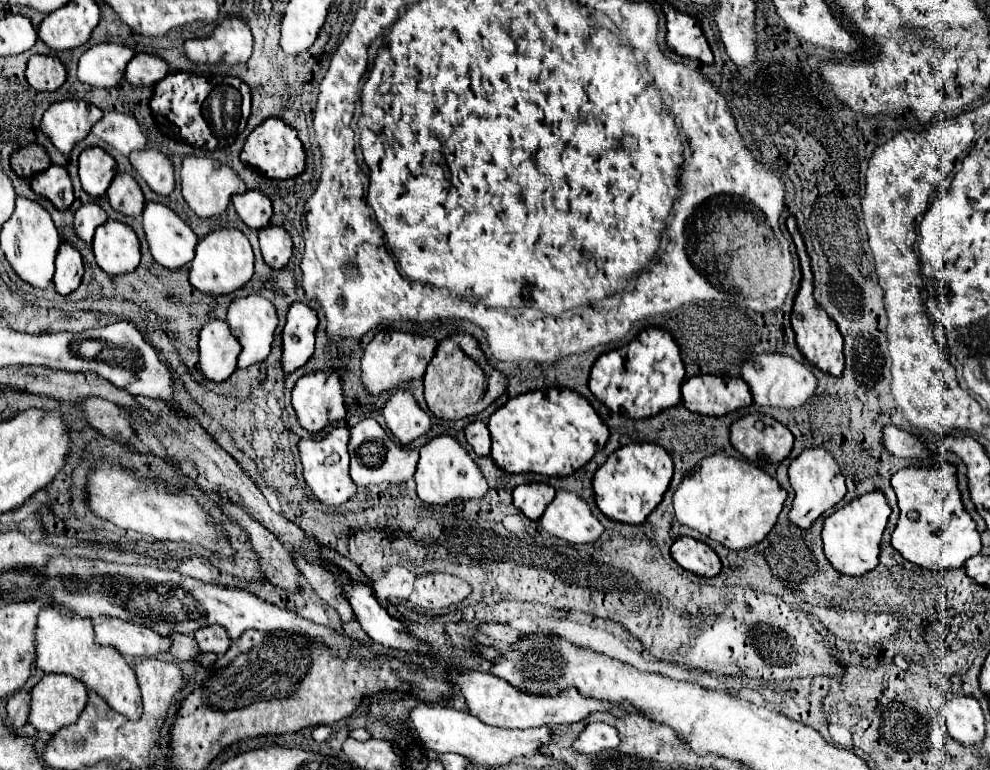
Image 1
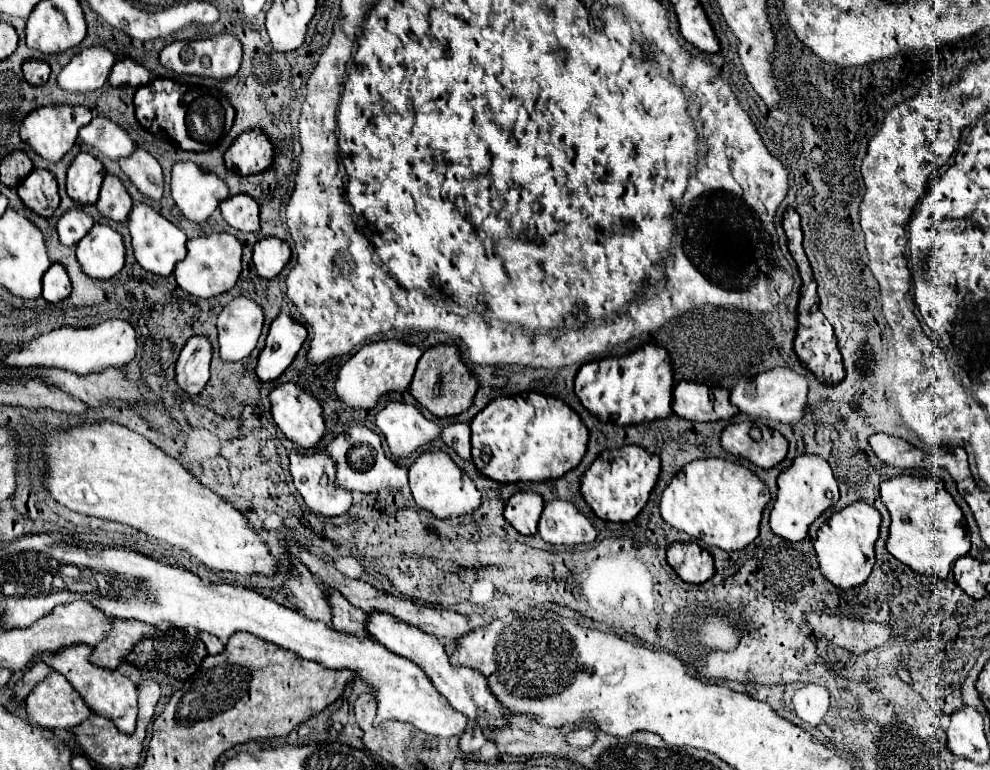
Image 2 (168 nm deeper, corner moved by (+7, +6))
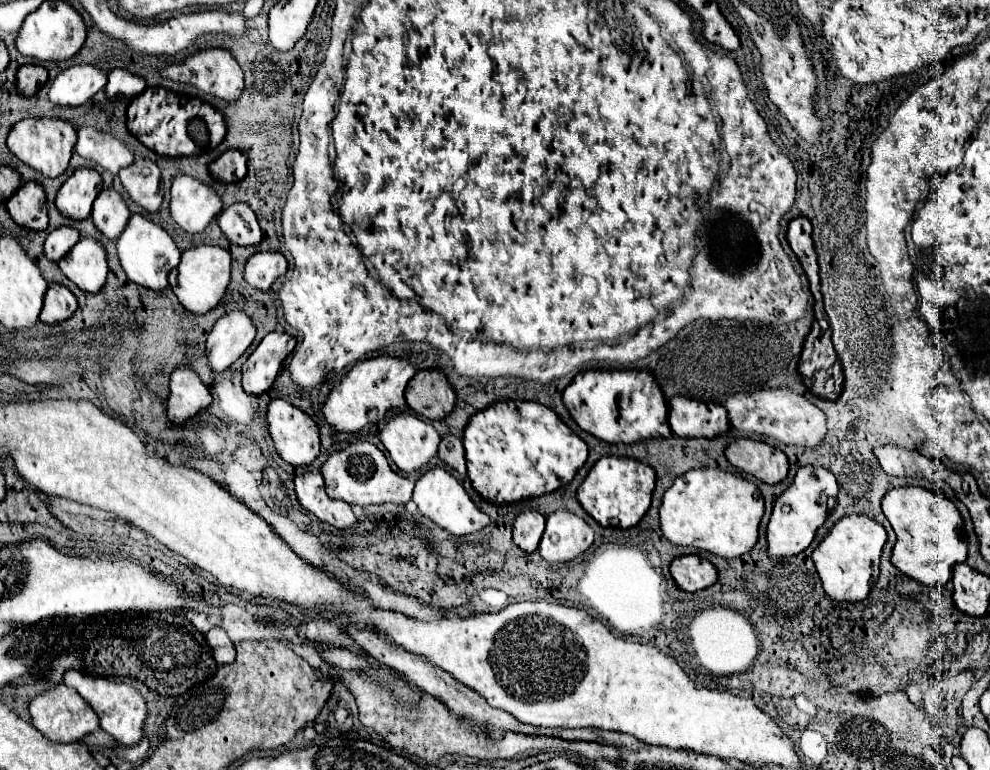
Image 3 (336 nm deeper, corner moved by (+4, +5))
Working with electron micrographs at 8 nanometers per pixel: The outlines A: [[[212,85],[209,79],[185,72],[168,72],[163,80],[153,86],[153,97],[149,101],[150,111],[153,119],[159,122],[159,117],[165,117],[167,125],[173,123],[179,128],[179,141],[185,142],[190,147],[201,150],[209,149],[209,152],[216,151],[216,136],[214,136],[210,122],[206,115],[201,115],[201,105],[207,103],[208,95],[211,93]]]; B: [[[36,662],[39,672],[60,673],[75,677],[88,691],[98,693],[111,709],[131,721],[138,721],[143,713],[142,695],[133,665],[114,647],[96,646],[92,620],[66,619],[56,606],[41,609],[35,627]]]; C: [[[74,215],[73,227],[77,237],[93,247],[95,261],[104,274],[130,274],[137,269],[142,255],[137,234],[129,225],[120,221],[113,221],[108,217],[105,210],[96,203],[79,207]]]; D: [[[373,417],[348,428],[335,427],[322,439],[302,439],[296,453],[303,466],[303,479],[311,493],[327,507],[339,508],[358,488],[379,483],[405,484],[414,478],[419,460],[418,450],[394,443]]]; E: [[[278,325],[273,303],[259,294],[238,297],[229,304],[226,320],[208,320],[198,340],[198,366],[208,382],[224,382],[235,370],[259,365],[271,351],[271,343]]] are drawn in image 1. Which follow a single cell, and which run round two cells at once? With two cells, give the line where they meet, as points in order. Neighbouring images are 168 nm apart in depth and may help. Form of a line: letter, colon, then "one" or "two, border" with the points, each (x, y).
A: one
B: one
C: two, border (108, 217), (94, 231), (92, 245)
D: two, border (349, 428), (346, 443), (346, 450), (349, 456), (349, 476), (357, 488)
E: two, border (226, 320), (225, 323), (239, 346), (239, 352), (235, 358), (236, 369)

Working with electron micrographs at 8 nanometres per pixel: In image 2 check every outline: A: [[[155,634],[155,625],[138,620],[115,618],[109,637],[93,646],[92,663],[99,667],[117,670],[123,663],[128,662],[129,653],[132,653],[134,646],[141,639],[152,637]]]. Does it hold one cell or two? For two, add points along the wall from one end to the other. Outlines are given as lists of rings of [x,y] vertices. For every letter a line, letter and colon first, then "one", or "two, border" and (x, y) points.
A: one

